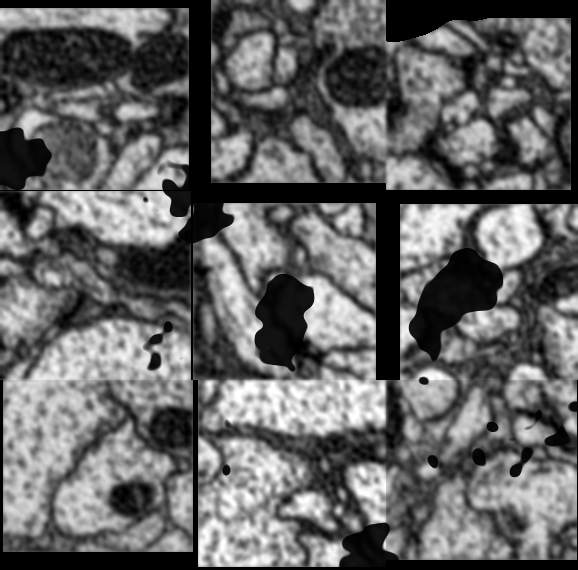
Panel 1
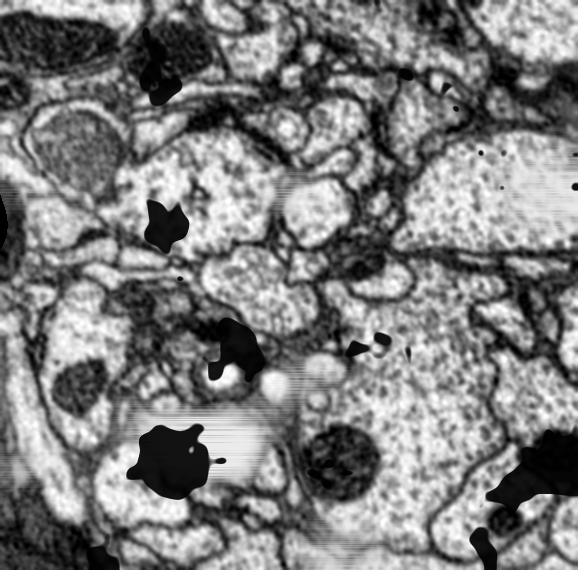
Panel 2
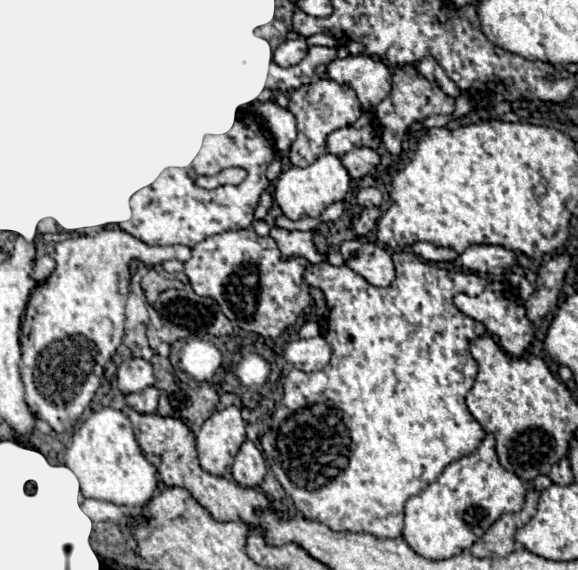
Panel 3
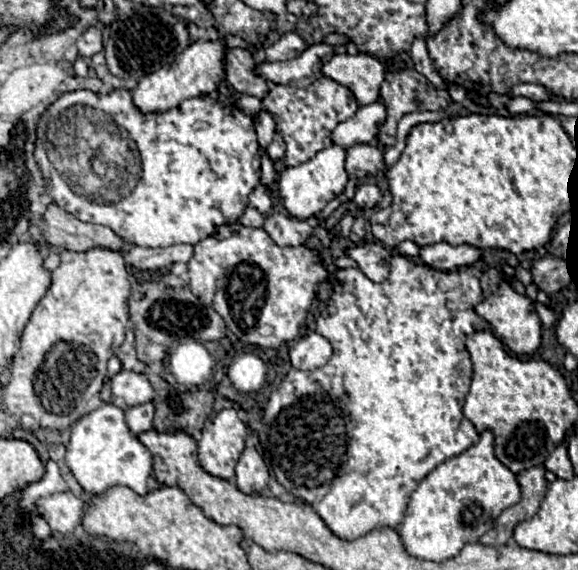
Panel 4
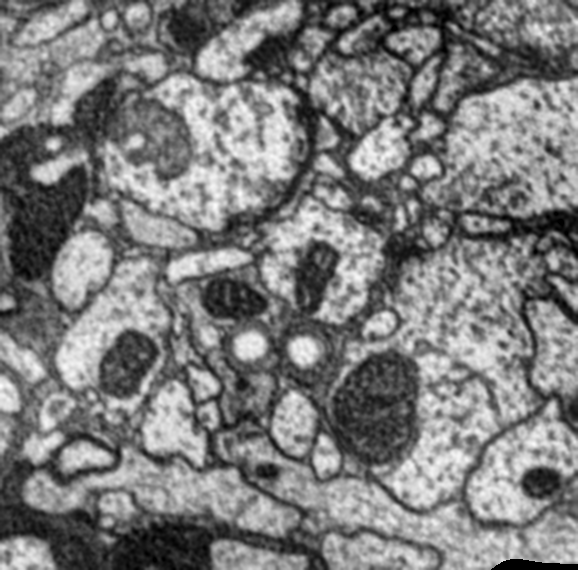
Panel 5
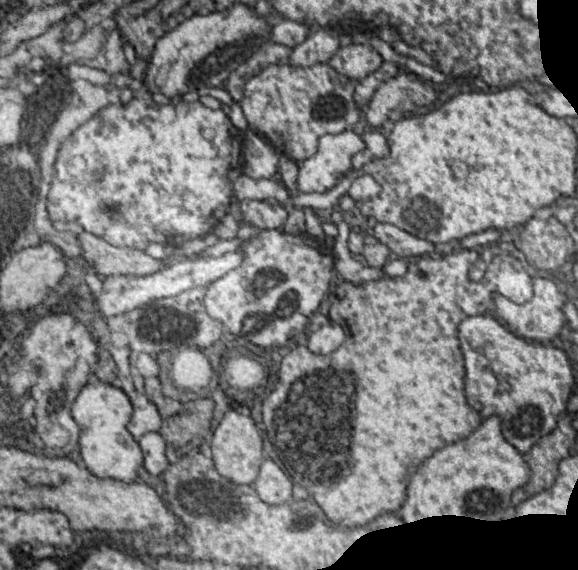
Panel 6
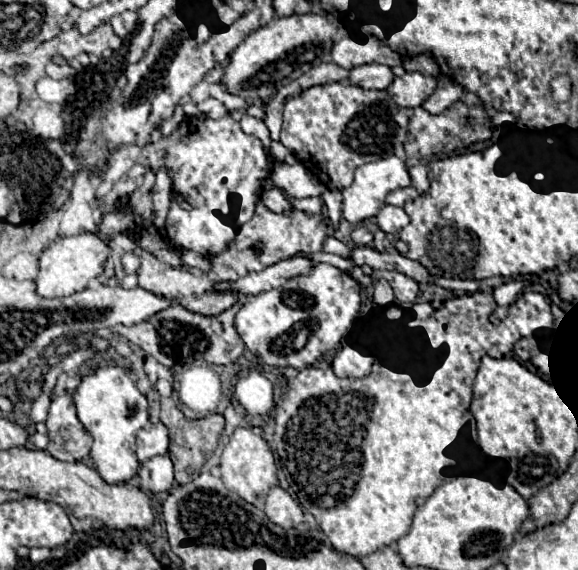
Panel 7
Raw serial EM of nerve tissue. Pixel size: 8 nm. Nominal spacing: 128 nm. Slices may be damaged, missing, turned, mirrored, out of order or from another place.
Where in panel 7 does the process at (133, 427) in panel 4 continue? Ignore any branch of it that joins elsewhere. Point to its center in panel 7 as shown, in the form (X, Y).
(157, 475)

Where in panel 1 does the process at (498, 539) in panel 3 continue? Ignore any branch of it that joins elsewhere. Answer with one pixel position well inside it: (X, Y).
(146, 531)

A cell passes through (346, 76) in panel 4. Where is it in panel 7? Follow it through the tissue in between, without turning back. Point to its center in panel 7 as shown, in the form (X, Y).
(410, 92)

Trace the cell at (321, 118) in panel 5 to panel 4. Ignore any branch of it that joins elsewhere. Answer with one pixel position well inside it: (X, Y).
(276, 151)

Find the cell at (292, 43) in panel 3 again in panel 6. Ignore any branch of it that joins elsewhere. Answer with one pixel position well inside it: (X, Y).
(289, 33)

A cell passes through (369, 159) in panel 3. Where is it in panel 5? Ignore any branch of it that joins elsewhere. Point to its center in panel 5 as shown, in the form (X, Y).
(431, 125)

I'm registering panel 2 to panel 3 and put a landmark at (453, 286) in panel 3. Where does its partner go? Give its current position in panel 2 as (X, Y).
(470, 296)

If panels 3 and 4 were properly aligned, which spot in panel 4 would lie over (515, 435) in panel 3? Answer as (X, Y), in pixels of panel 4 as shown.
(515, 426)

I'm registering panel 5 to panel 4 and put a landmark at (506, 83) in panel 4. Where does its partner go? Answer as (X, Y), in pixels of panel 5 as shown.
(553, 44)

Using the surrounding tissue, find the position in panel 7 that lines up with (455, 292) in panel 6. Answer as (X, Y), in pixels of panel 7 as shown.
(478, 329)

